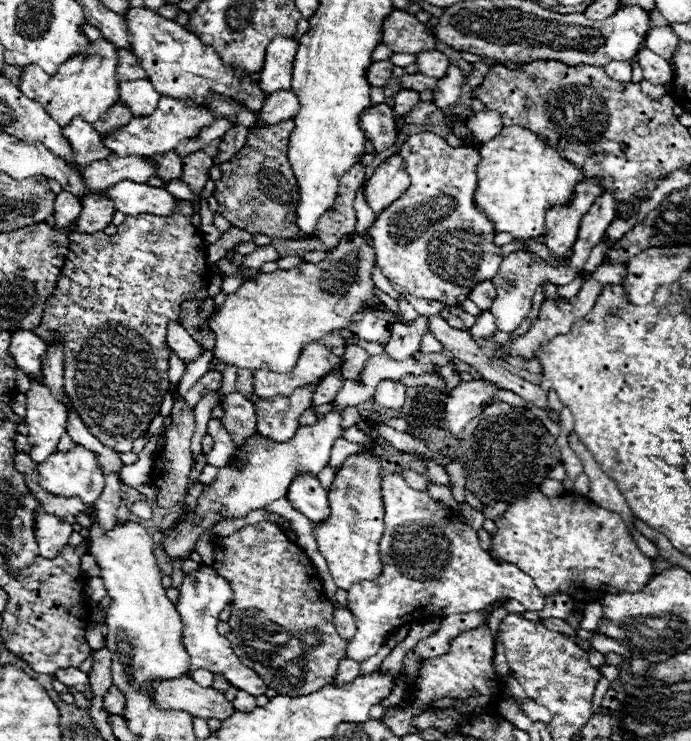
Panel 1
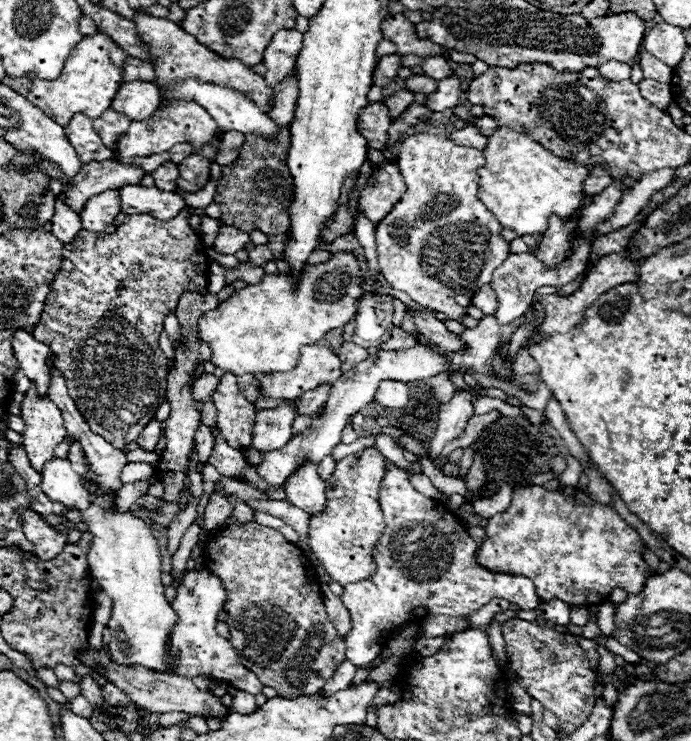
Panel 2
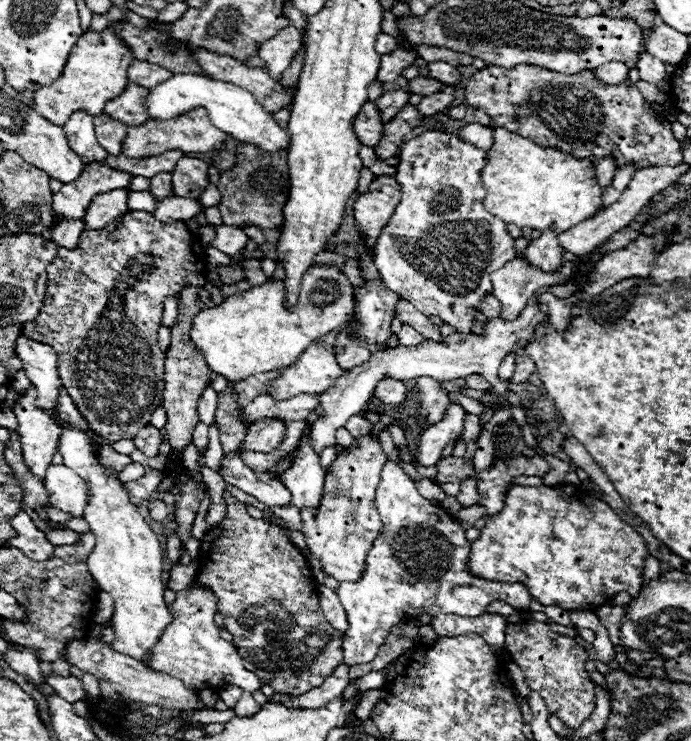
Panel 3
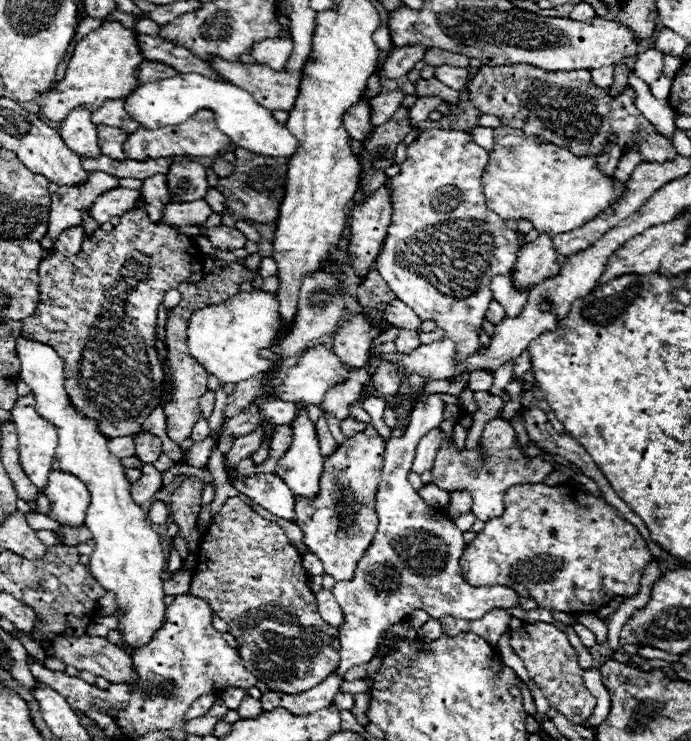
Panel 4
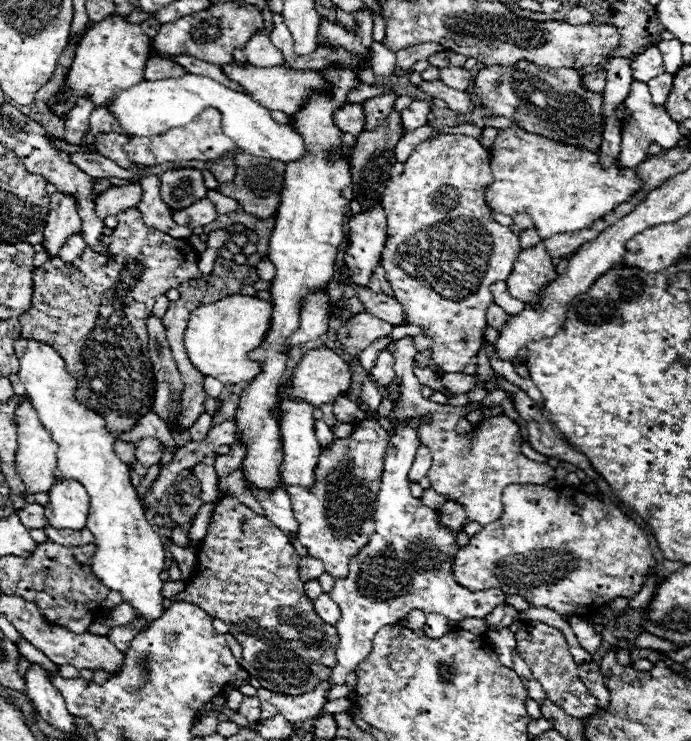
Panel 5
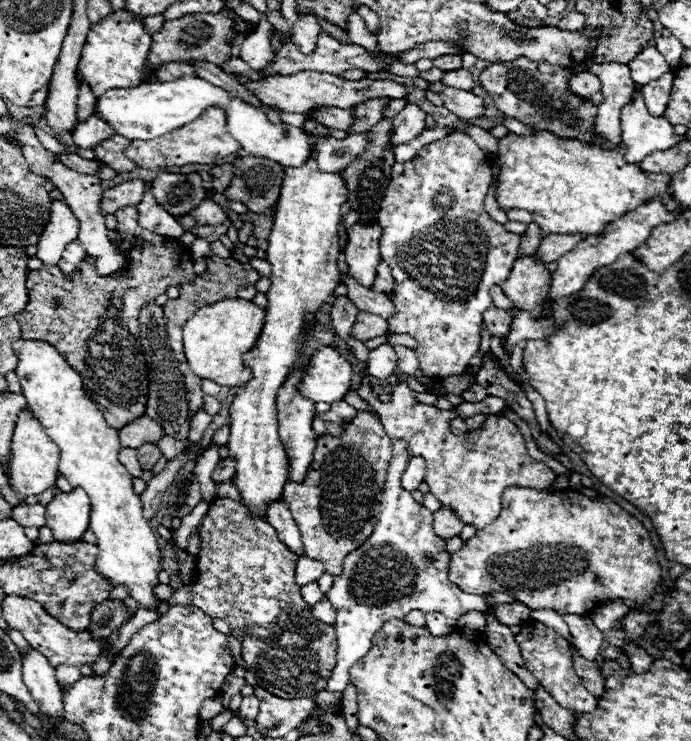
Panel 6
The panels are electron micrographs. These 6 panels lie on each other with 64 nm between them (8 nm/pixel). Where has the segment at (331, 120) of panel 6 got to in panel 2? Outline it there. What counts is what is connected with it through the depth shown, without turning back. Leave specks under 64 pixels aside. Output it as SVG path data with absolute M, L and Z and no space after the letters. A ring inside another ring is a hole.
M370 102L364 110L360 110L358 132L366 138L370 148L382 150L388 140L390 122L392 122L392 118L388 116L386 106L378 104L378 102Z

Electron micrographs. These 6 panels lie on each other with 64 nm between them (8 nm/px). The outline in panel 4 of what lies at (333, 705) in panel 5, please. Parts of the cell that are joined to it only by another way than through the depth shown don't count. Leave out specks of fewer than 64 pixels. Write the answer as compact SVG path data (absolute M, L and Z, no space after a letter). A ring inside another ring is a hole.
M338 693L334 700L333 705L335 705L340 711L351 710L354 705L354 696L352 694Z

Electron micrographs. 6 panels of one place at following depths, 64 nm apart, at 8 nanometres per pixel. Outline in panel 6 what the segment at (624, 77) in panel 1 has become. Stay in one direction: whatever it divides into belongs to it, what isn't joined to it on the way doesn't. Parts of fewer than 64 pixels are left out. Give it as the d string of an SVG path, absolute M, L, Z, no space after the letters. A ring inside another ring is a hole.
M572 72L568 76L568 88L576 96L588 96L600 92L600 80L590 72Z

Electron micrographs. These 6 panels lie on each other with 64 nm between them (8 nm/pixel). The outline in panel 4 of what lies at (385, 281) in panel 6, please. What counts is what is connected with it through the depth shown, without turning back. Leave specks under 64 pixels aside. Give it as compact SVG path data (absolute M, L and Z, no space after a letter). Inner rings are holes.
M370 270L366 280L358 286L358 300L364 308L364 314L376 322L384 322L380 308L382 308L382 304L388 304L394 298L396 296L388 288L388 284L382 280L378 270Z

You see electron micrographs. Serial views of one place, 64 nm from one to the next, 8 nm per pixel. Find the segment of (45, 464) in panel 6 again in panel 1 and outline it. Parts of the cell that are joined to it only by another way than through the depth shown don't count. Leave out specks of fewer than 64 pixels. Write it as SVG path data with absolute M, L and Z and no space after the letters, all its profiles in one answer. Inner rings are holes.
M32 380L32 388L26 392L26 416L28 424L28 444L30 458L40 464L54 450L60 436L66 432L68 410L64 404L56 402L44 384Z

